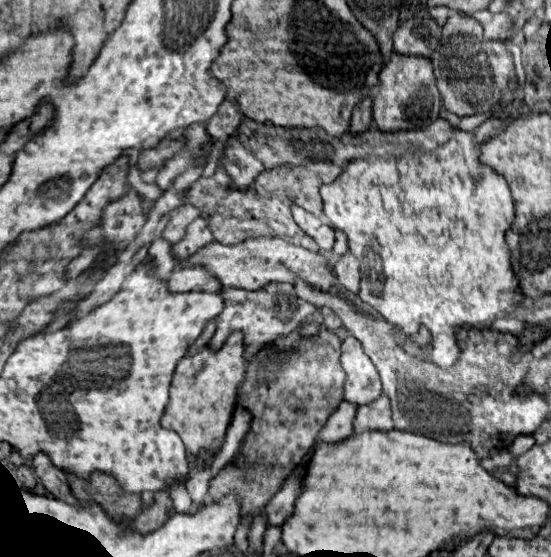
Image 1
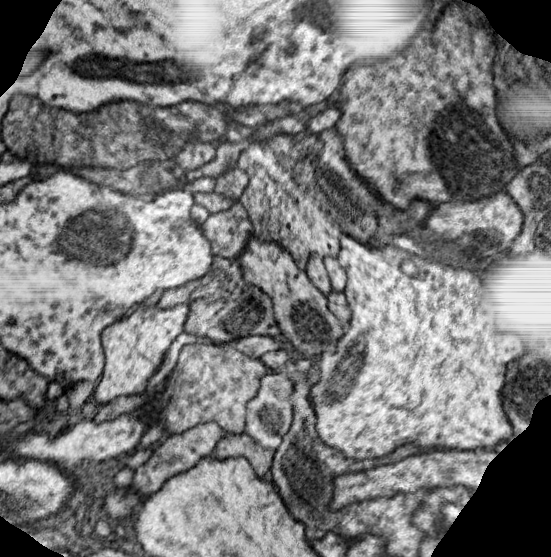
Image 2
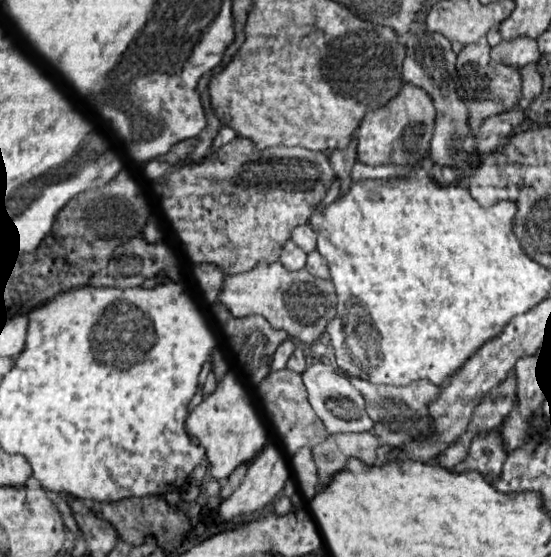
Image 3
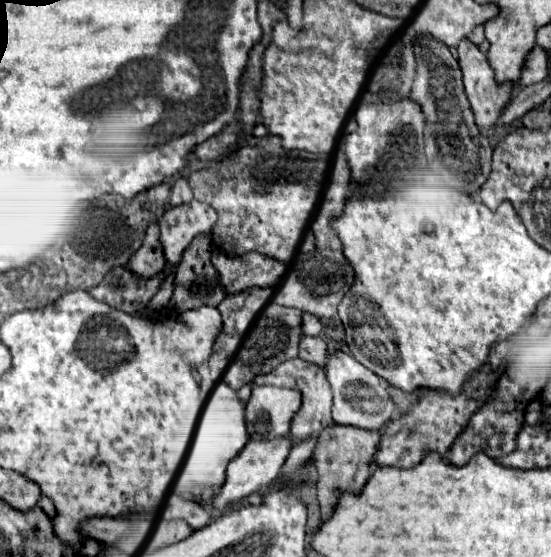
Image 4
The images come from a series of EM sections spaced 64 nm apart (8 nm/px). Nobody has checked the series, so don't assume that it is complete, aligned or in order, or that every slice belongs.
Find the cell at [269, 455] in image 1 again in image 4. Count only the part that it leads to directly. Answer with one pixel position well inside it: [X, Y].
[316, 414]

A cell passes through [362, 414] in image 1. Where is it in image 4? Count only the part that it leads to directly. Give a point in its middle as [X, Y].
[344, 458]

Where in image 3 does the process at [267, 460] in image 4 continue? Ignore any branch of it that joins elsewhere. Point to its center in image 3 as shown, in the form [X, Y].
[266, 475]

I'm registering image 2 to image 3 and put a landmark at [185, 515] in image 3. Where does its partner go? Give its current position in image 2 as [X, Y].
[48, 418]

